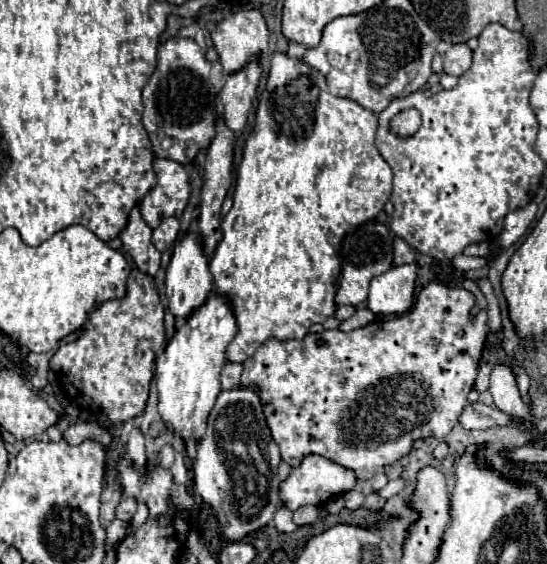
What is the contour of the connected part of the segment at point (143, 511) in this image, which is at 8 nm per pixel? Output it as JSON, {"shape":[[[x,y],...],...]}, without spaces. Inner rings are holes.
{"shape":[[[140,503],[140,505],[138,505],[138,511],[136,511],[136,515],[134,515],[134,517],[127,522],[127,535],[134,533],[134,529],[138,529],[138,525],[142,525],[146,519],[148,519],[148,507],[146,507],[144,503]]]}

